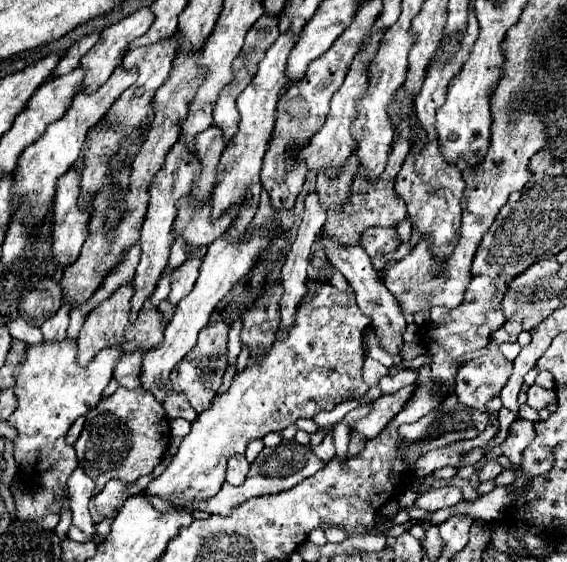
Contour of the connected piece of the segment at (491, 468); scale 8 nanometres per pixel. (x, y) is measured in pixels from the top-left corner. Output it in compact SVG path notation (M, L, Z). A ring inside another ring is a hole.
M488 460L488 462L484 464L484 468L478 472L478 480L480 480L480 482L492 480L492 478L496 478L500 472L502 472L502 466L500 466L496 460Z

